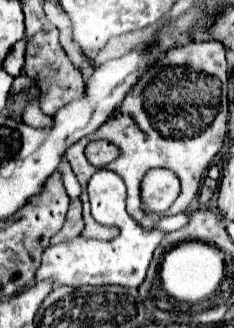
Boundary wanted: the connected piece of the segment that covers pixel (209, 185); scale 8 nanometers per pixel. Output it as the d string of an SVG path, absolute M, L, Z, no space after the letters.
M205 178L203 186L201 186L201 194L199 194L199 202L201 202L201 204L207 204L207 202L209 202L211 198L213 198L215 190L217 190L217 182L215 182L215 180L211 180L211 178Z

